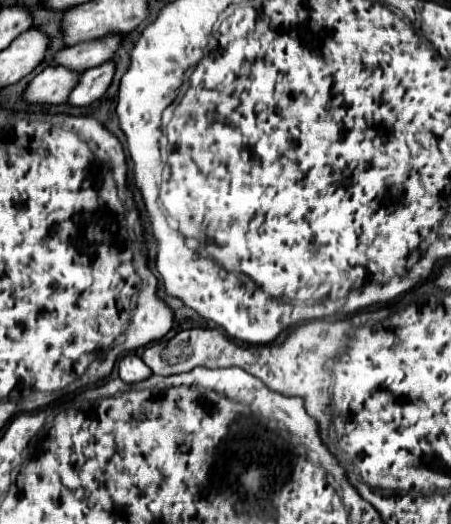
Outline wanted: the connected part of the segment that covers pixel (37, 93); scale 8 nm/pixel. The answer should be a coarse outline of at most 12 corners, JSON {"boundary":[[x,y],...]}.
{"boundary":[[46,67],[24,99],[32,105],[66,103],[80,71]]}

